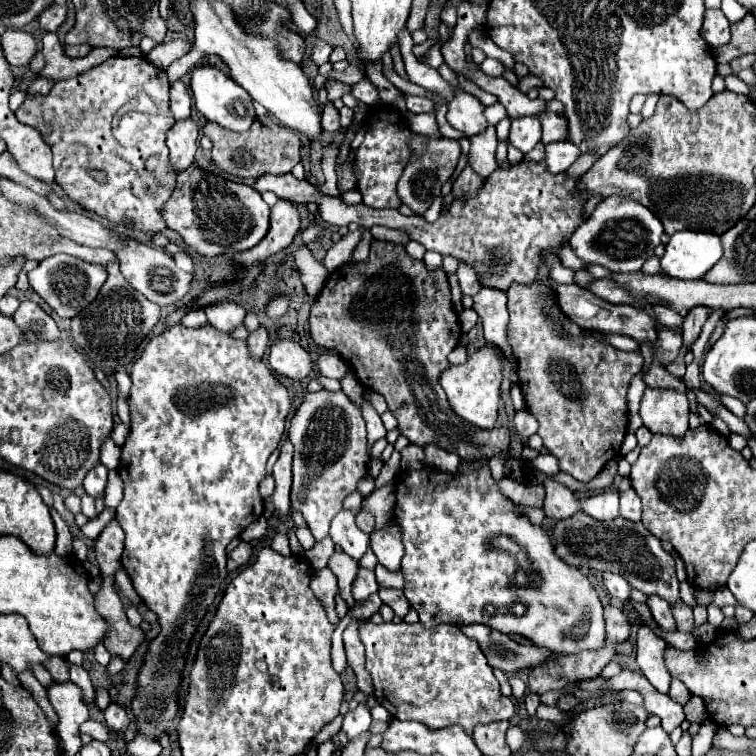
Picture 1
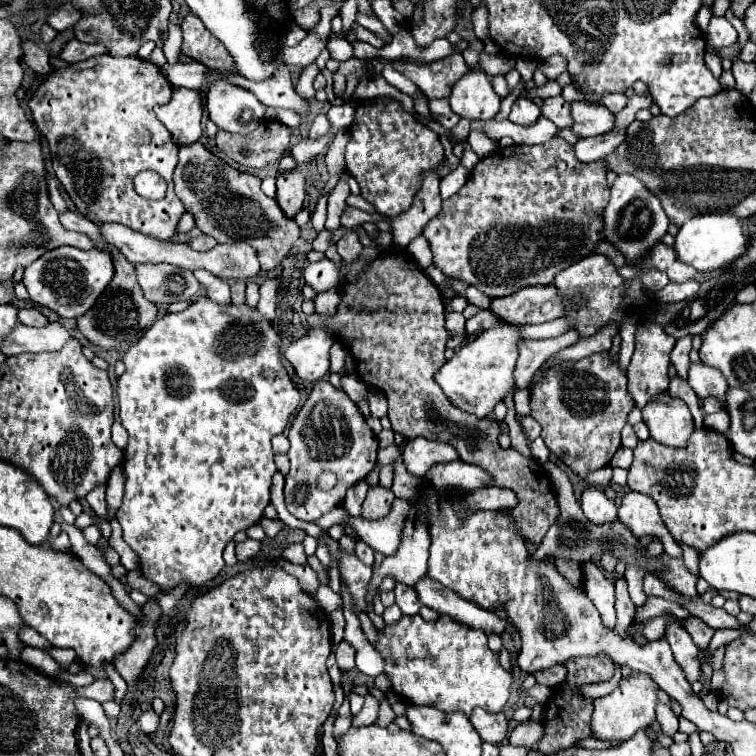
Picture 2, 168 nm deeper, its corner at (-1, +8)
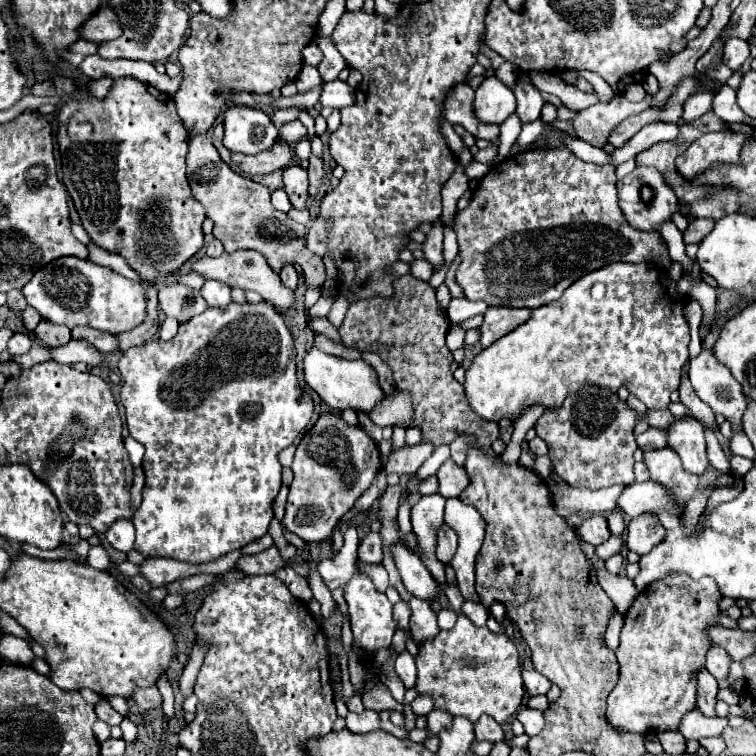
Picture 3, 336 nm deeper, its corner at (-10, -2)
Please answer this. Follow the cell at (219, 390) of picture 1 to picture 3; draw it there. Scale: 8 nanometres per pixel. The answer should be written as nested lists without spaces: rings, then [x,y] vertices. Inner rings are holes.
[[[230,302],[226,308],[206,308],[200,316],[194,316],[192,320],[182,324],[172,340],[168,342],[152,340],[142,346],[126,350],[120,358],[118,368],[122,374],[120,402],[126,408],[128,432],[134,440],[142,442],[146,448],[142,460],[142,468],[146,472],[146,486],[142,492],[144,500],[132,518],[132,524],[136,528],[136,550],[146,556],[162,556],[162,558],[176,558],[192,564],[202,564],[202,562],[212,562],[226,552],[240,550],[248,542],[262,538],[268,532],[270,520],[274,518],[272,502],[282,486],[282,476],[280,476],[282,466],[278,462],[278,452],[294,444],[296,436],[308,426],[314,414],[314,402],[300,388],[296,378],[296,348],[294,348],[292,334],[284,324],[284,318],[268,302],[260,302],[260,304]]]

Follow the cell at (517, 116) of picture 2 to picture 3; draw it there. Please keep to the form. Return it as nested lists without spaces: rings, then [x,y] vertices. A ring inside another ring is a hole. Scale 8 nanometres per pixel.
[[[518,74],[516,82],[514,82],[514,94],[516,94],[516,100],[518,100],[516,114],[520,116],[520,120],[524,124],[532,122],[532,120],[538,120],[540,110],[544,106],[544,98],[542,98],[540,90],[534,88],[534,84],[528,82],[522,74]]]

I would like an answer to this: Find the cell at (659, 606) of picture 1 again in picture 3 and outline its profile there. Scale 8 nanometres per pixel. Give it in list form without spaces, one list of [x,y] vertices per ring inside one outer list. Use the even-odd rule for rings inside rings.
[[[704,670],[704,672],[700,672],[700,680],[698,680],[698,684],[700,684],[700,692],[698,692],[698,710],[704,714],[704,716],[718,716],[716,714],[716,694],[718,694],[718,682],[716,682],[716,678],[708,672],[708,670]]]

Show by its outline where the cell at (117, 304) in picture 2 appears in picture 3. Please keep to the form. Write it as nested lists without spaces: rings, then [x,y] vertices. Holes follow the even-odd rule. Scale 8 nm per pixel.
[[[148,286],[146,290],[146,302],[148,302],[148,316],[146,316],[146,322],[136,326],[134,330],[130,332],[124,332],[118,336],[118,342],[120,342],[120,350],[128,350],[132,346],[140,346],[148,340],[152,340],[158,332],[158,322],[156,322],[156,306],[158,306],[158,300],[156,300],[156,288],[154,286]]]

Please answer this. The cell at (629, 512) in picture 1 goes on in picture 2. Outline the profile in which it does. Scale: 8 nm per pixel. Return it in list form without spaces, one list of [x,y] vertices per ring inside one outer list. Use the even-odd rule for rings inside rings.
[[[627,492],[623,498],[621,498],[621,506],[619,506],[619,520],[629,526],[635,536],[643,538],[643,536],[653,536],[658,537],[659,540],[663,543],[664,551],[672,557],[678,558],[682,556],[682,549],[674,540],[674,538],[669,534],[669,530],[665,528],[661,516],[659,516],[659,510],[655,506],[655,502],[647,496],[647,494],[641,494],[641,492]]]

